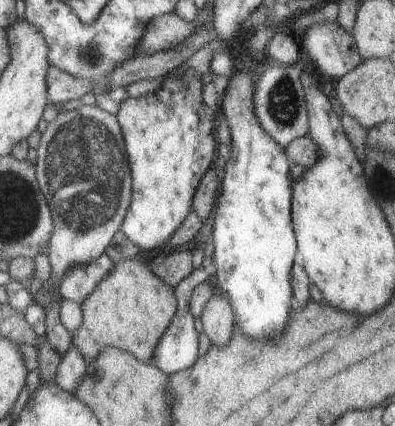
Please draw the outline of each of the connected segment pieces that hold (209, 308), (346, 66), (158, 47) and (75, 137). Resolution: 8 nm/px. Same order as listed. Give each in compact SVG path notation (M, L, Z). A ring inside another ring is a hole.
M224 294L213 295L202 314L203 331L214 346L226 346L234 332L235 314L229 298Z
M325 21L306 28L300 48L302 56L310 58L312 68L333 79L341 79L363 62L352 33L343 30L337 22Z
M206 8L206 10L200 9L194 22L186 22L186 20L178 18L174 13L152 18L150 24L146 26L142 38L136 42L136 46L132 50L132 58L176 48L178 42L184 42L188 36L192 36L194 30L198 26L202 26L202 22L210 22L214 17L215 13Z
M76 103L73 106L68 107L66 112L60 112L52 122L48 122L46 131L41 133L41 140L36 151L36 180L39 182L39 189L46 197L46 202L48 202L48 206L50 207L54 222L54 232L52 232L52 238L50 238L50 252L47 254L52 268L52 276L50 276L49 280L58 278L58 280L62 281L62 278L64 278L64 276L66 276L74 266L90 264L94 258L98 258L100 254L104 253L104 250L106 250L110 242L112 242L112 238L114 238L118 230L121 229L126 210L128 210L132 200L132 175L129 165L129 156L126 152L122 127L120 126L116 115L104 111L96 105L84 105L81 103Z

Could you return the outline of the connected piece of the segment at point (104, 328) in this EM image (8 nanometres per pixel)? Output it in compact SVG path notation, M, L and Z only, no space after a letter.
M136 256L115 263L110 274L106 274L94 292L79 305L83 321L72 333L73 344L78 346L86 362L92 362L106 346L110 346L127 350L142 362L152 363L154 350L178 310L178 299L175 287L158 278Z

